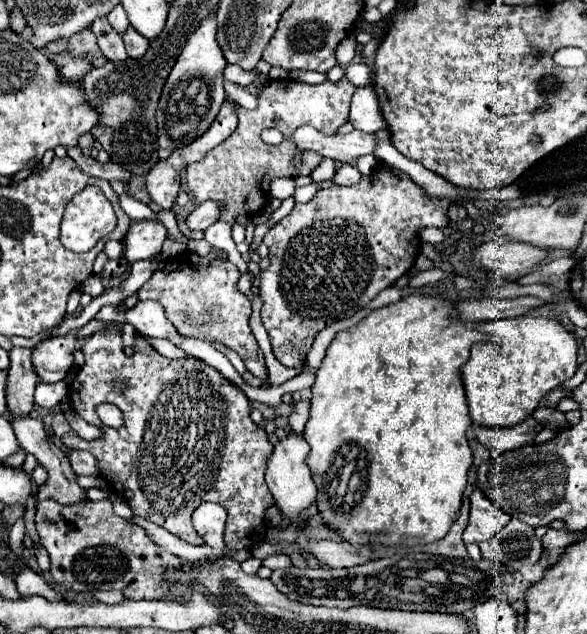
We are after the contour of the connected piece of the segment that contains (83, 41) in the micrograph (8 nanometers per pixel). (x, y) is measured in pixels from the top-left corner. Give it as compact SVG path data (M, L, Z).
M88 28L88 30L82 30L80 34L74 34L72 38L62 38L60 42L50 42L46 46L46 52L52 52L52 54L62 54L62 52L70 52L74 56L90 56L92 58L92 66L104 66L108 60L106 56L102 54L102 50L98 48L96 44L96 36L94 32Z

